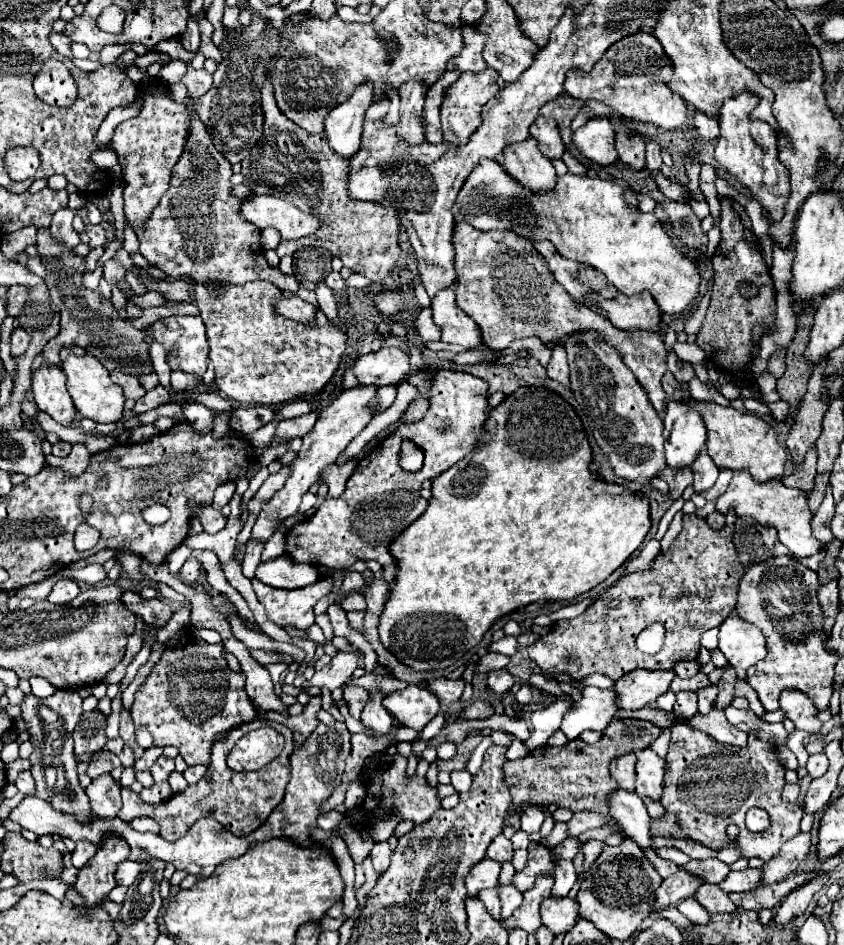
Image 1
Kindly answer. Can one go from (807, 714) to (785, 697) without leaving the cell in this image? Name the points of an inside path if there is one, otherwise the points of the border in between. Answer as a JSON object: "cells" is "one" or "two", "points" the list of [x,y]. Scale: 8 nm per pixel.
{"cells":"one","points":[[799,702]]}

